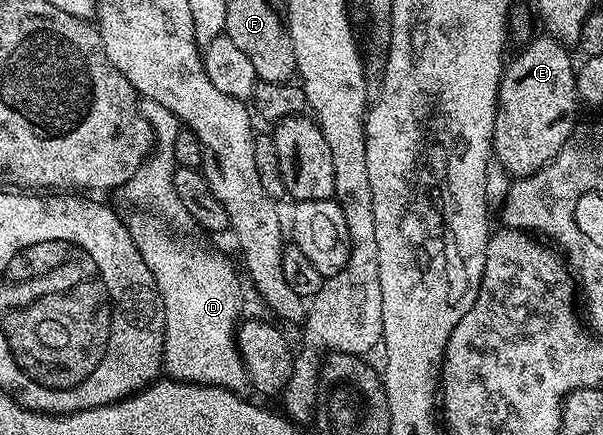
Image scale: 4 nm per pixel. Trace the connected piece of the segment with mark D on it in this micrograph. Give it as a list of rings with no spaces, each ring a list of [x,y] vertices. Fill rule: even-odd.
[[[140,99],[139,110],[141,118],[149,124],[151,132],[155,135],[155,143],[151,146],[147,161],[133,174],[133,178],[129,178],[129,182],[123,185],[121,195],[139,211],[125,216],[125,223],[131,230],[131,237],[141,258],[145,258],[145,266],[149,266],[149,274],[153,274],[155,289],[163,300],[163,363],[166,375],[173,380],[184,380],[187,384],[208,384],[230,392],[246,393],[249,388],[247,371],[239,347],[235,345],[235,333],[241,323],[239,311],[243,308],[243,288],[239,285],[239,276],[235,273],[234,266],[221,253],[210,252],[191,240],[182,240],[171,233],[171,228],[163,216],[184,215],[181,202],[177,198],[177,190],[173,190],[173,174],[177,167],[173,158],[173,142],[177,142],[181,125],[172,112],[161,106],[161,102]]]

